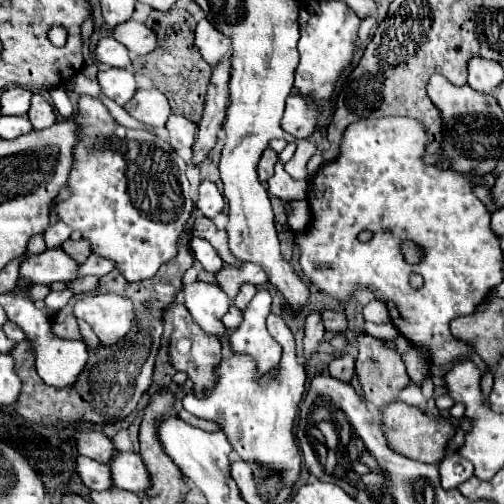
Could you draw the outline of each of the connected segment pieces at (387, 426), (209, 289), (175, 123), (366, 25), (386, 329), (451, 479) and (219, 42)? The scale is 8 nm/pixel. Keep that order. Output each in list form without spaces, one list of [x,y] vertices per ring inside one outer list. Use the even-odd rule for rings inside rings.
[[[401,401],[391,403],[383,409],[383,431],[385,431],[385,437],[389,437],[389,445],[393,445],[397,453],[423,463],[439,463],[445,457],[449,439],[455,435],[455,427],[447,417],[429,415],[419,407],[413,407]]]
[[[195,281],[183,287],[185,293],[185,305],[197,325],[207,333],[215,335],[217,339],[225,337],[225,325],[221,317],[227,313],[229,301],[227,295],[221,291],[219,285]]]
[[[171,115],[167,121],[167,131],[169,131],[169,141],[171,141],[173,149],[191,147],[195,141],[195,135],[199,131],[199,123],[185,119],[181,115]]]
[[[367,17],[367,19],[363,19],[361,21],[361,27],[359,27],[359,33],[357,33],[357,41],[355,41],[355,47],[360,46],[368,39],[369,34],[376,23],[377,19],[374,17]]]
[[[365,321],[364,328],[366,333],[378,339],[391,339],[399,334],[391,322],[383,325],[371,325],[371,323]]]
[[[449,453],[439,463],[439,475],[441,475],[441,487],[453,489],[459,487],[463,481],[467,481],[473,475],[473,463],[463,459],[457,453]]]
[[[201,19],[197,23],[195,43],[201,49],[203,59],[213,67],[217,65],[217,61],[221,61],[221,57],[229,55],[231,51],[231,39],[225,37],[221,31],[217,31],[207,19]]]

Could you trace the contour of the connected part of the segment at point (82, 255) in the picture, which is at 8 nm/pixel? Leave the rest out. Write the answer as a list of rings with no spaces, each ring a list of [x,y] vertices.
[[[79,239],[79,241],[67,241],[67,245],[63,247],[65,253],[69,253],[75,261],[85,263],[87,257],[91,255],[91,245],[87,239]]]

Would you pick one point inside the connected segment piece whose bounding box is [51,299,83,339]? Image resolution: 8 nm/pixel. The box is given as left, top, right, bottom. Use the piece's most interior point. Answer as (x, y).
(63, 324)

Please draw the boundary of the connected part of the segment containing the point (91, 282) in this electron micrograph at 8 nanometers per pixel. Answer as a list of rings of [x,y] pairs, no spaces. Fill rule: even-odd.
[[[83,277],[83,279],[67,285],[67,289],[75,291],[75,293],[87,293],[87,291],[93,291],[95,287],[97,287],[97,279],[93,279],[93,277]]]

